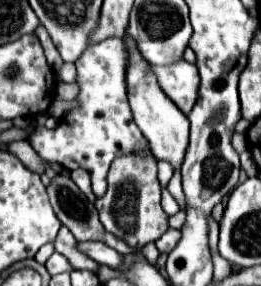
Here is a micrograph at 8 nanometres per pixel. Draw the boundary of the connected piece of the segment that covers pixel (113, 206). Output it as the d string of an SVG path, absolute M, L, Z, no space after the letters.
M141 152L117 156L107 174L107 192L95 200L101 224L107 232L123 238L129 246L137 248L155 242L167 232L169 216L161 208L161 188L157 182L157 160Z

